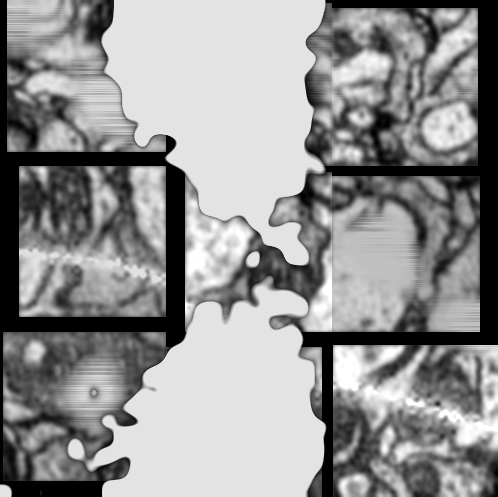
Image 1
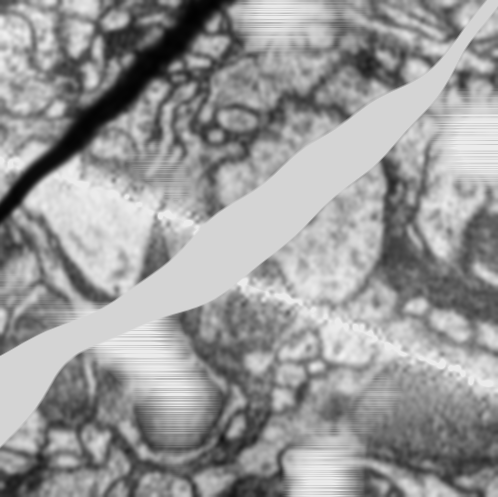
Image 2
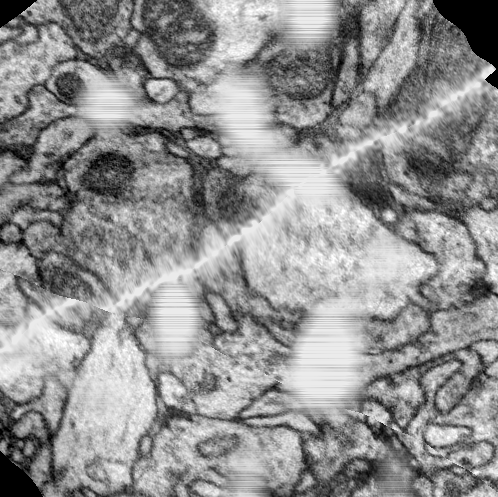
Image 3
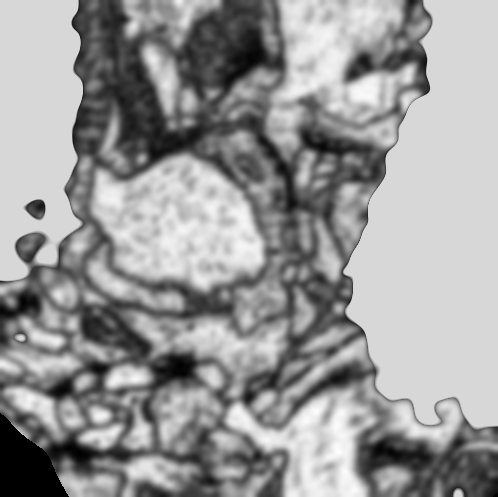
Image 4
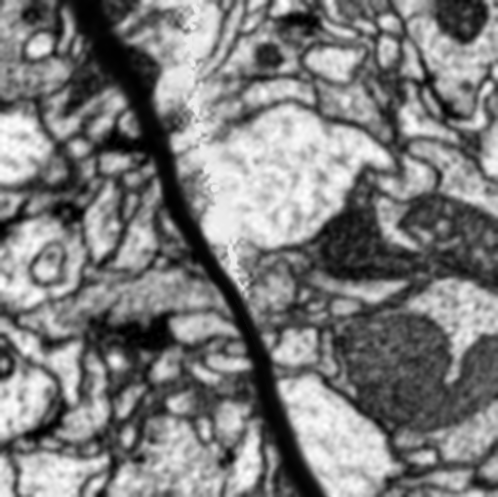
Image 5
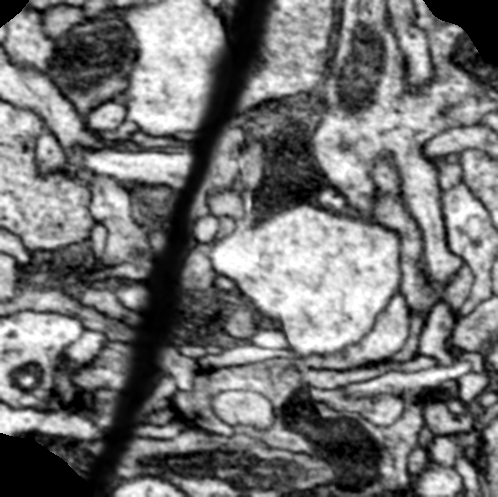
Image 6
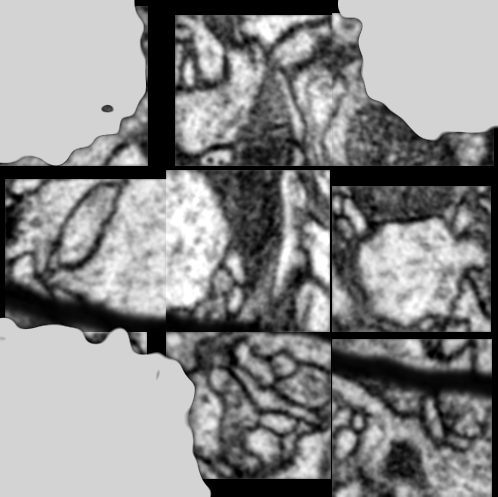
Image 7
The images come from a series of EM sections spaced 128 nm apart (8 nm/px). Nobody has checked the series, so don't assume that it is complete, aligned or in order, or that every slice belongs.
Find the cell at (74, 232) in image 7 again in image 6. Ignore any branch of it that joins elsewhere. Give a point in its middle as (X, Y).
(388, 332)

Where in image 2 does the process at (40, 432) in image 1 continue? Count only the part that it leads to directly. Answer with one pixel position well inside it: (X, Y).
(495, 484)

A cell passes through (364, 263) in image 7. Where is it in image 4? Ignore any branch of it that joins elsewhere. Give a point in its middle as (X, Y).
(330, 24)

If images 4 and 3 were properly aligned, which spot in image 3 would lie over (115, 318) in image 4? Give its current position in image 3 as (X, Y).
(384, 380)

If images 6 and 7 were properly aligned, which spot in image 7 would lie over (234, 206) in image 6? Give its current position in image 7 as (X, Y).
(243, 247)

